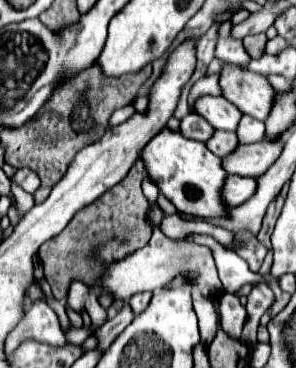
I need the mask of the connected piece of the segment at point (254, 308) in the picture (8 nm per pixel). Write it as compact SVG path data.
M257 283L257 285L253 287L253 291L249 293L247 305L245 305L249 317L247 317L247 323L245 323L245 327L243 327L243 335L241 335L241 339L247 341L247 345L253 345L253 343L255 343L255 333L257 333L259 319L261 319L261 315L263 315L273 303L275 303L275 295L273 295L273 291L271 291L265 283Z

